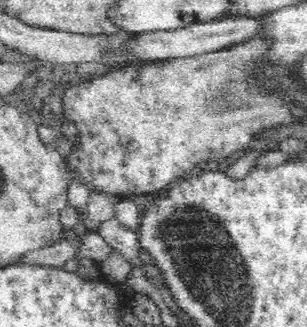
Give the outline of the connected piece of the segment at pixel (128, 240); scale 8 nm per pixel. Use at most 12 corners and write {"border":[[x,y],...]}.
{"border":[[115,217],[94,230],[110,248],[135,264],[138,256],[136,230],[123,227]]}

